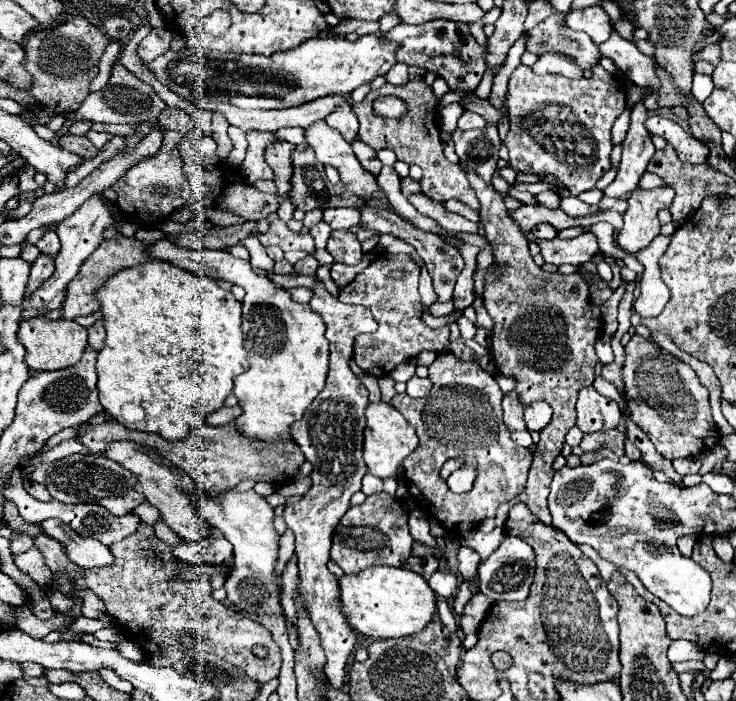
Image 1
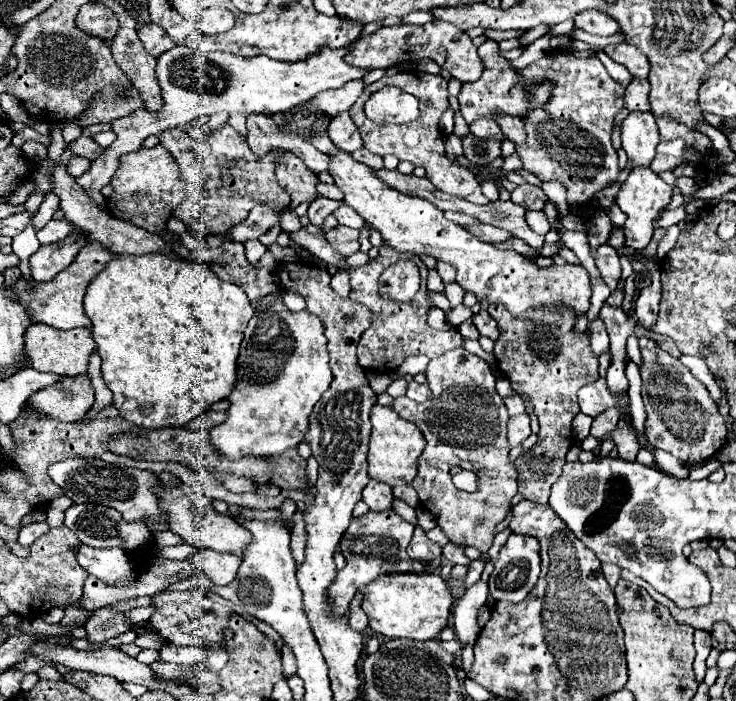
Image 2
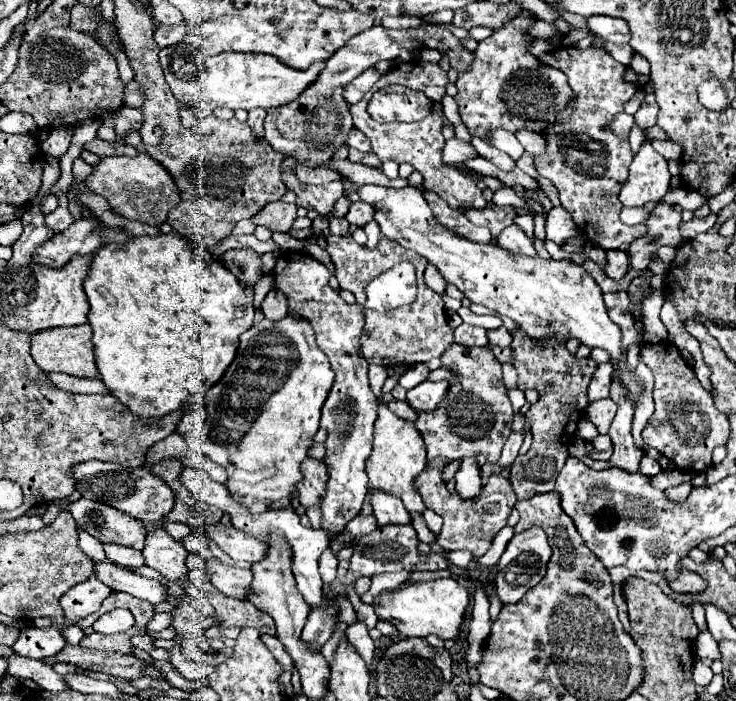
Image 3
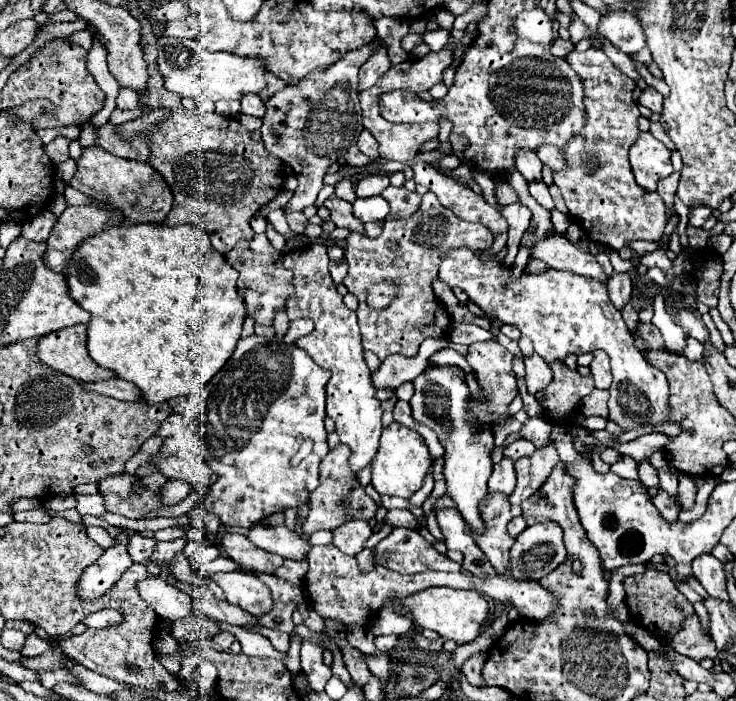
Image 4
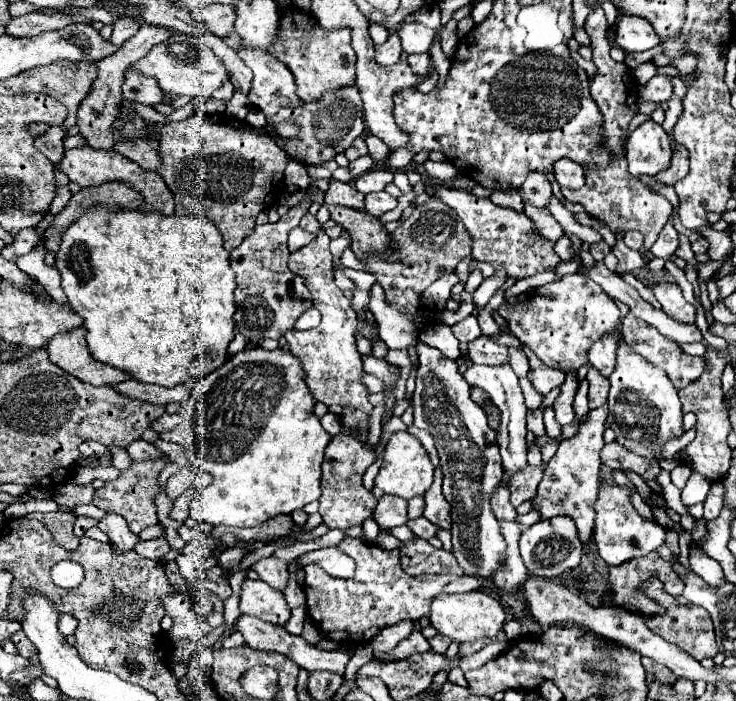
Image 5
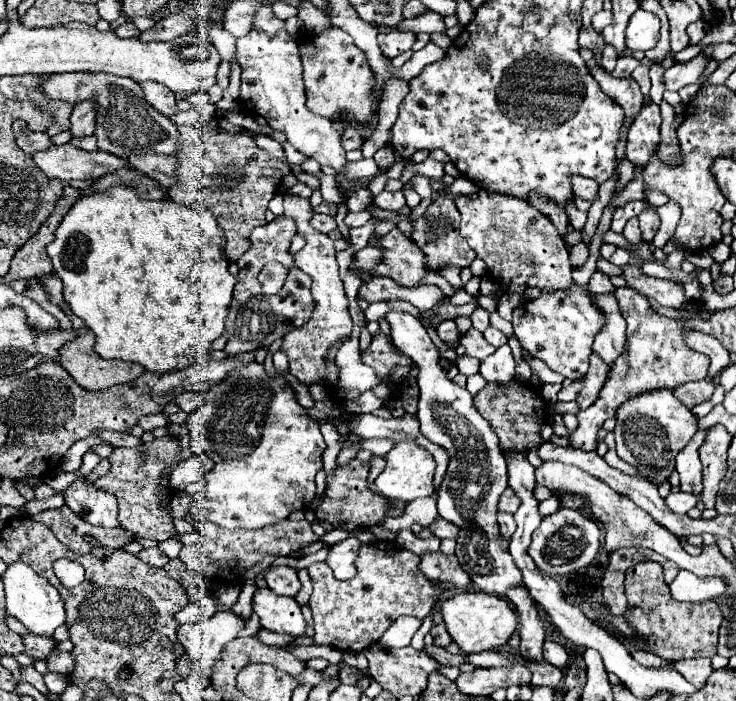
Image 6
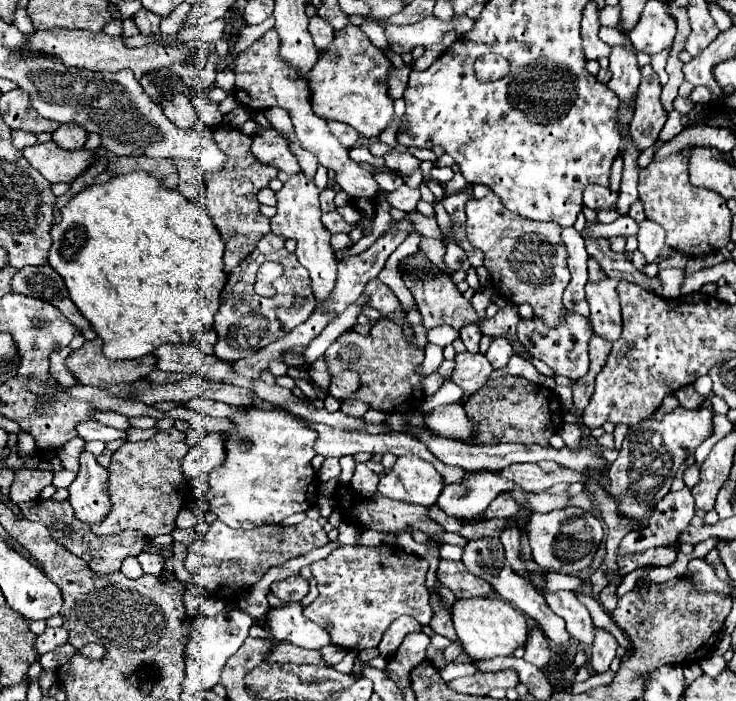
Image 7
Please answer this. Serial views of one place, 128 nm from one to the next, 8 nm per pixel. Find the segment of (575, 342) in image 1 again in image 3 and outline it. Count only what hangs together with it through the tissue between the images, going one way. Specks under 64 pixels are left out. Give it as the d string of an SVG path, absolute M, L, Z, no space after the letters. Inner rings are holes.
M520 328L512 334L512 350L514 350L514 360L512 364L518 370L518 388L534 388L540 398L538 402L526 412L526 420L532 426L532 446L524 456L518 456L512 464L510 470L510 482L514 486L514 494L517 500L528 500L536 494L550 492L554 490L556 476L560 474L560 468L564 466L564 460L568 456L568 442L572 438L572 430L576 430L576 422L584 416L584 410L588 406L588 384L598 368L598 364L590 358L586 360L576 360L560 340L548 340L550 344L532 344ZM570 424L570 436L564 436ZM564 436L564 438L556 438Z

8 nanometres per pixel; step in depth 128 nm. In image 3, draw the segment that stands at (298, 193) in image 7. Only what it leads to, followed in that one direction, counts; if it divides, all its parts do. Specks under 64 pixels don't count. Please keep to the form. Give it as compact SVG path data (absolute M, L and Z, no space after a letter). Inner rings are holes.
M282 252L274 266L274 282L276 288L282 290L288 298L288 308L302 318L306 318L316 334L316 342L320 350L328 356L332 370L336 372L334 386L324 402L320 426L328 430L326 438L326 456L324 462L330 466L330 482L328 492L320 504L322 508L322 528L332 532L342 532L344 524L348 524L362 508L368 476L366 476L366 460L372 452L372 436L374 422L378 418L378 398L374 396L366 370L368 362L360 352L360 334L364 326L360 304L346 304L338 292L334 292L328 284L330 270L306 252Z

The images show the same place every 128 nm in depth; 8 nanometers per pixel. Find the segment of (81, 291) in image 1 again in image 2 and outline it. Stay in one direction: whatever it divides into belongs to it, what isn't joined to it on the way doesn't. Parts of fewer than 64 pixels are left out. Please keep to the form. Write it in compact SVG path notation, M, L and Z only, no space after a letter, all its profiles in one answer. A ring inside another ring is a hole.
M88 242L78 252L74 262L66 270L62 270L54 280L36 282L36 280L28 280L26 276L20 274L20 280L16 280L10 290L18 296L18 302L26 308L32 324L48 324L48 326L54 326L60 330L70 330L76 326L90 326L90 320L82 308L82 298L84 298L88 282L106 266L106 260L112 260L112 258L114 258L114 254L108 254L108 250L104 250L102 244Z

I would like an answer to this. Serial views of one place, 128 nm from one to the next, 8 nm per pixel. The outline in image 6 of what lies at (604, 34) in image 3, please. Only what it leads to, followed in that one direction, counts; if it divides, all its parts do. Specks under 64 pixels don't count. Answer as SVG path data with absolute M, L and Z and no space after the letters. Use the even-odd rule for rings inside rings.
M638 10L628 28L626 28L626 42L628 42L628 48L632 52L636 50L650 50L658 44L660 40L660 18L652 12L646 12L646 10Z

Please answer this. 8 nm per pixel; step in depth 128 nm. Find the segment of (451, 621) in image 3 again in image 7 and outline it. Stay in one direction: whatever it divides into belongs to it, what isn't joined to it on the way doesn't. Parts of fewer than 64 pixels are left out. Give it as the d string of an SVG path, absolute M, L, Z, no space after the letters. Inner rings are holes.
M498 596L456 600L452 606L452 620L456 634L472 660L490 660L494 656L510 656L516 648L522 648L528 640L528 624L522 612L512 608Z

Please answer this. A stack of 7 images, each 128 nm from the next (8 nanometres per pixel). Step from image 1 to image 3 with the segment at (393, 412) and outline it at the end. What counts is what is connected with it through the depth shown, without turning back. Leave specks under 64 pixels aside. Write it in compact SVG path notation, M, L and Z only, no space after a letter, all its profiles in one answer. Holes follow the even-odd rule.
M370 364L370 368L368 368L368 378L370 387L376 392L376 396L380 398L380 396L382 396L380 390L382 390L382 384L384 384L384 380L386 380L386 368L380 366L380 364ZM382 404L378 410L378 420L376 420L374 428L376 428L374 430L374 450L372 450L370 458L366 460L366 472L370 478L370 486L398 496L404 502L408 512L412 512L412 510L424 512L426 506L414 486L416 476L426 468L426 448L424 448L424 440L422 440L420 432L416 430L416 426L412 422L398 418Z

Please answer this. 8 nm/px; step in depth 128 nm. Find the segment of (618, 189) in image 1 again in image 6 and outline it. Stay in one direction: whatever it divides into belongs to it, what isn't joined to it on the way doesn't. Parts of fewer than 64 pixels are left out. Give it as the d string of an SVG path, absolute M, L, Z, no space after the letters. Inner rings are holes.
M698 54L696 58L688 60L688 62L676 62L672 68L666 70L664 74L664 82L666 82L666 90L680 90L682 86L688 84L698 84L708 62L712 58L706 54Z

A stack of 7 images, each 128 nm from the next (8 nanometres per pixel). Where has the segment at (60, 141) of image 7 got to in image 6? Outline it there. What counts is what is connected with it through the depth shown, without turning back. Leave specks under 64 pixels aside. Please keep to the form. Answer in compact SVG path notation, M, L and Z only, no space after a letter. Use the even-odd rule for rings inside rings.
M78 104L74 106L72 110L72 116L70 116L70 134L72 138L86 138L86 136L92 136L94 134L94 104Z

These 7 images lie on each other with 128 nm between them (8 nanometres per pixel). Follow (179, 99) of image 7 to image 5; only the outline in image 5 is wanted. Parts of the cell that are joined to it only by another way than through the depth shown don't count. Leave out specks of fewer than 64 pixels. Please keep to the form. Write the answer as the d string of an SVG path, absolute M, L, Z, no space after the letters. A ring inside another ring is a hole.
M126 70L122 94L126 100L136 100L136 102L152 106L152 108L156 108L158 104L164 104L164 98L166 98L156 80L146 78L136 70Z

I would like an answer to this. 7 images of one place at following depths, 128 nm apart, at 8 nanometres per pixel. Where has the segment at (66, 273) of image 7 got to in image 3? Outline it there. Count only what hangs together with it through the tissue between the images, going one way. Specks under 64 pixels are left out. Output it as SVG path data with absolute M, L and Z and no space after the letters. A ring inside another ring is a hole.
M174 232L160 234L160 236L138 236L138 238L132 238L128 242L102 246L90 260L88 276L84 278L84 292L86 292L86 298L90 302L88 322L92 326L94 356L96 356L96 364L98 364L98 370L102 374L102 380L108 388L112 388L112 394L116 394L118 400L122 400L138 416L146 416L146 418L148 416L164 416L164 414L170 414L174 410L184 410L190 404L202 402L204 392L208 392L208 388L212 388L220 380L224 370L234 360L236 348L240 344L240 340L238 340L240 334L246 332L254 322L252 300L248 302L246 290L240 286L238 278L222 262L216 262L212 256L202 256L202 258L196 256L194 250L188 246L186 238L182 238L180 234L174 234Z

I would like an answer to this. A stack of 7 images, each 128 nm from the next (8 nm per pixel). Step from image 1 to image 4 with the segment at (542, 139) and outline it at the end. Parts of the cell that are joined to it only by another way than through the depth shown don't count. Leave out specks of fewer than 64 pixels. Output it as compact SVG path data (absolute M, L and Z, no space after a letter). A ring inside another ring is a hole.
M591 47L582 54L572 52L566 60L584 82L586 126L584 132L564 148L568 168L554 172L554 184L560 188L570 214L582 220L584 234L590 240L614 250L620 250L628 240L660 240L666 226L664 200L658 192L648 192L636 184L628 162L628 148L638 136L640 112L632 100L636 82L624 76L598 48Z

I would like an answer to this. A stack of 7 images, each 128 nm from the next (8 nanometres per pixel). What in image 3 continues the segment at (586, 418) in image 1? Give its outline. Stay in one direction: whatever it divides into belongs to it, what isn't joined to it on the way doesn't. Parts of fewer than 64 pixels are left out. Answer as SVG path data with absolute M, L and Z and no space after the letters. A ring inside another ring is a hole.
M604 362L598 366L596 374L592 376L592 382L588 386L588 400L594 402L600 398L608 398L610 384L612 384L612 364Z

